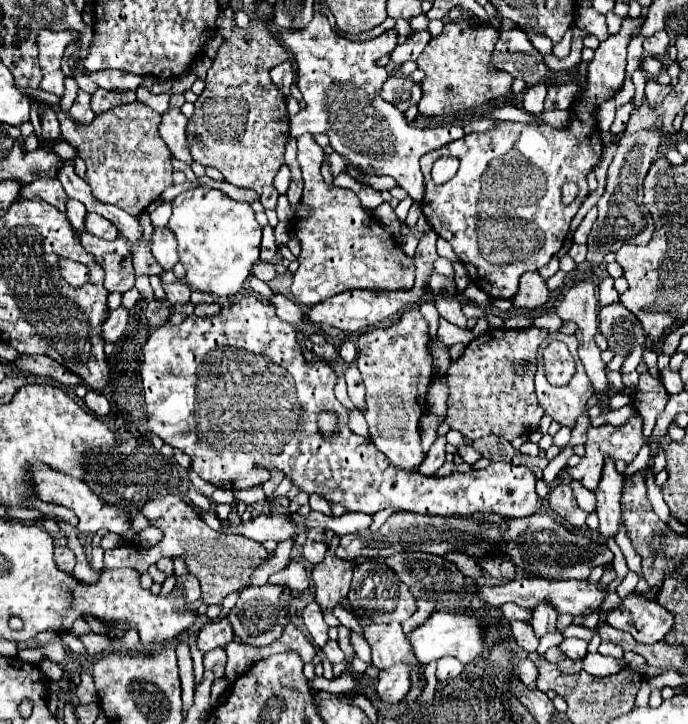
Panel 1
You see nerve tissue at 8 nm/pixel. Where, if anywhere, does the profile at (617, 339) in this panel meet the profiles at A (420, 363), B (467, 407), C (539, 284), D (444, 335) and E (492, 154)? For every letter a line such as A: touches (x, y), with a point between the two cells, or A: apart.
A: apart
B: apart
C: apart
D: apart
E: apart

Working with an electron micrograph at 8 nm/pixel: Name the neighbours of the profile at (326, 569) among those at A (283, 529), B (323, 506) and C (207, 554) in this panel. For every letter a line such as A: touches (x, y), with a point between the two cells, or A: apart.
A: apart
B: apart
C: apart

